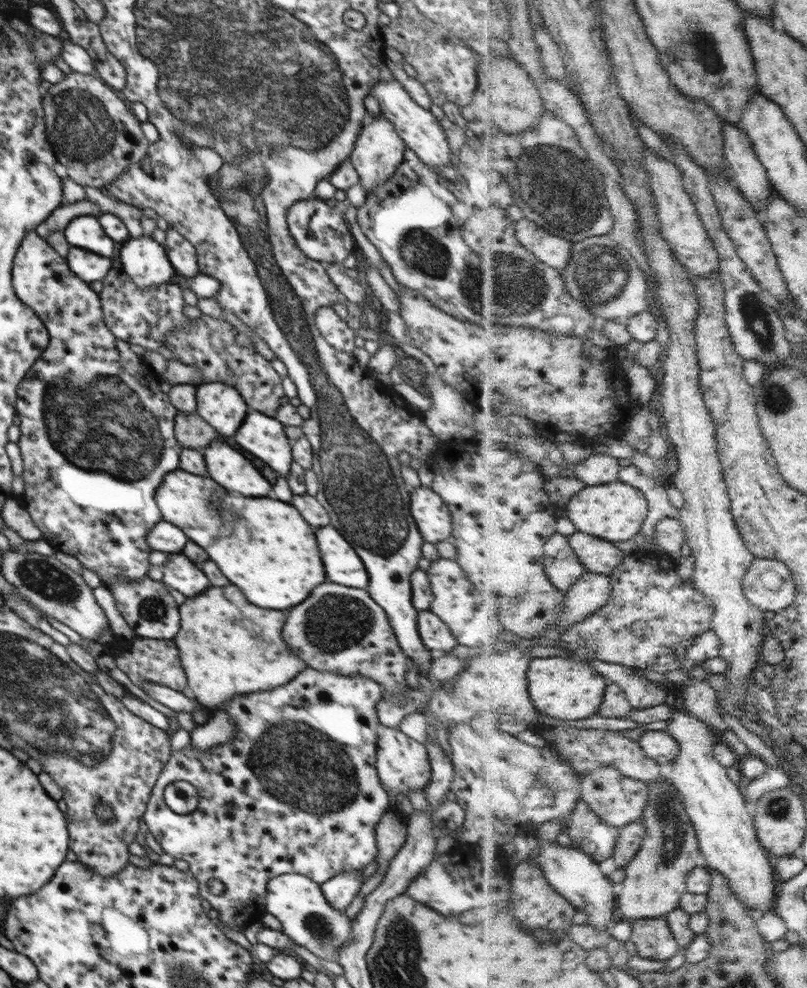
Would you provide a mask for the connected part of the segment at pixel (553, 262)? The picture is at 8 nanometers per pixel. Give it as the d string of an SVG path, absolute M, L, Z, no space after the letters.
M518 215L517 236L526 249L557 270L564 272L572 264L574 243L542 228L534 220Z

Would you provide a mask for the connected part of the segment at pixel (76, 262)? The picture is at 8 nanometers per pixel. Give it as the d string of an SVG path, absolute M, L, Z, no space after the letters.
M71 245L65 260L70 271L88 284L102 281L112 268L108 257Z

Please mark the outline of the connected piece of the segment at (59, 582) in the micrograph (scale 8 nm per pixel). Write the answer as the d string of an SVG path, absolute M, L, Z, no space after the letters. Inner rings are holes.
M6 551L2 562L3 577L26 597L35 608L66 624L89 640L98 641L104 630L109 628L108 619L102 607L81 574L62 564L54 556L35 552Z

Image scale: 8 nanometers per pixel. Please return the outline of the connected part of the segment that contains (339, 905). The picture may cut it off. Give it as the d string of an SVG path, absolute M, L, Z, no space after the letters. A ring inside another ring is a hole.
M363 870L344 871L323 882L321 889L334 908L344 911L359 894L364 882Z

